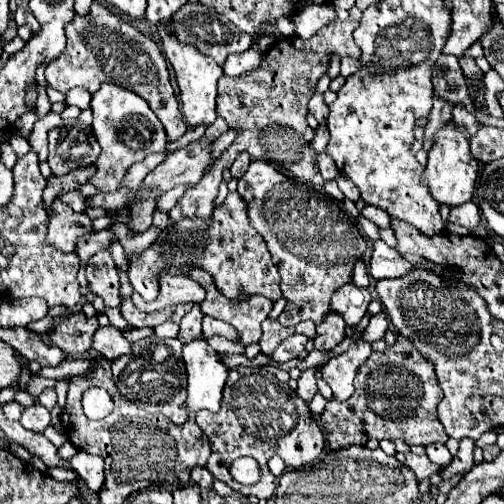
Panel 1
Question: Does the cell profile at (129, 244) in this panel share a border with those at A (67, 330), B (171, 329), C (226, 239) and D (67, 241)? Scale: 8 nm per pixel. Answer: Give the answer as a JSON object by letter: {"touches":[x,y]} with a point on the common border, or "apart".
{"A":"apart","B":"apart","C":{"touches":[147,248]},"D":"apart"}

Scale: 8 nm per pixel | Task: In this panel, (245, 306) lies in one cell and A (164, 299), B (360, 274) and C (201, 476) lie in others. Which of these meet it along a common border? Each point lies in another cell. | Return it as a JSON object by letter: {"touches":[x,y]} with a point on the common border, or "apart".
{"A":{"touches":[200,286]},"B":"apart","C":"apart"}

